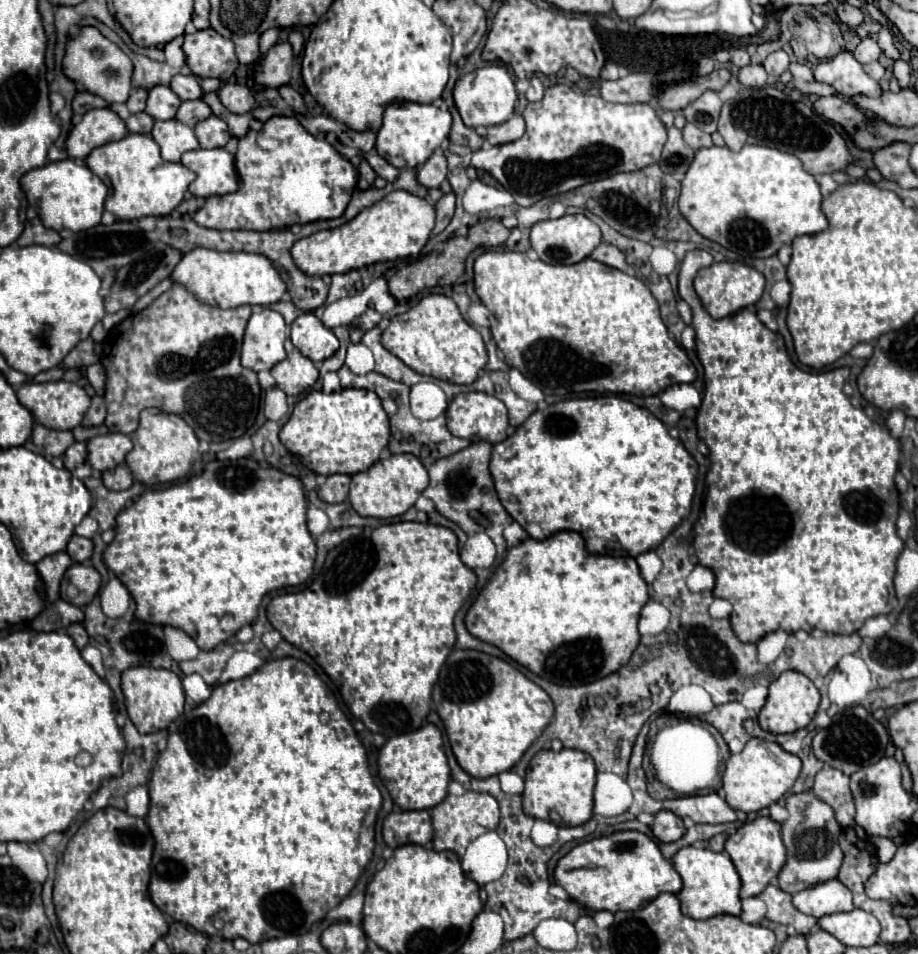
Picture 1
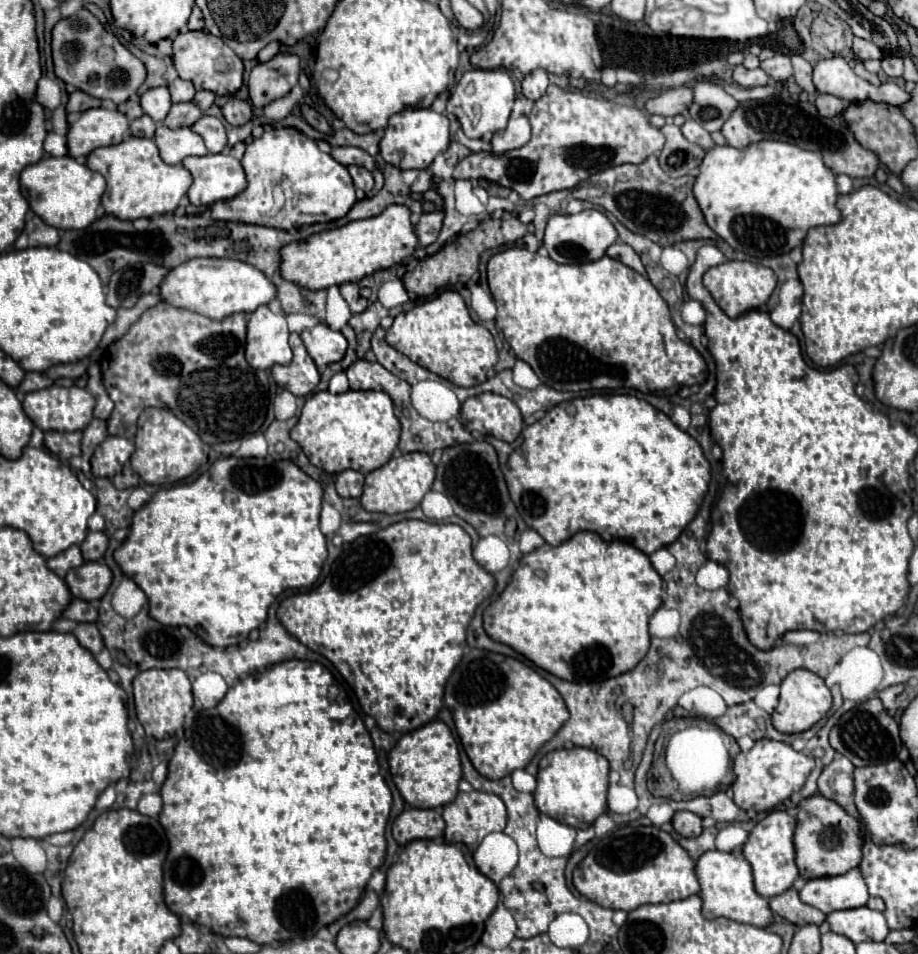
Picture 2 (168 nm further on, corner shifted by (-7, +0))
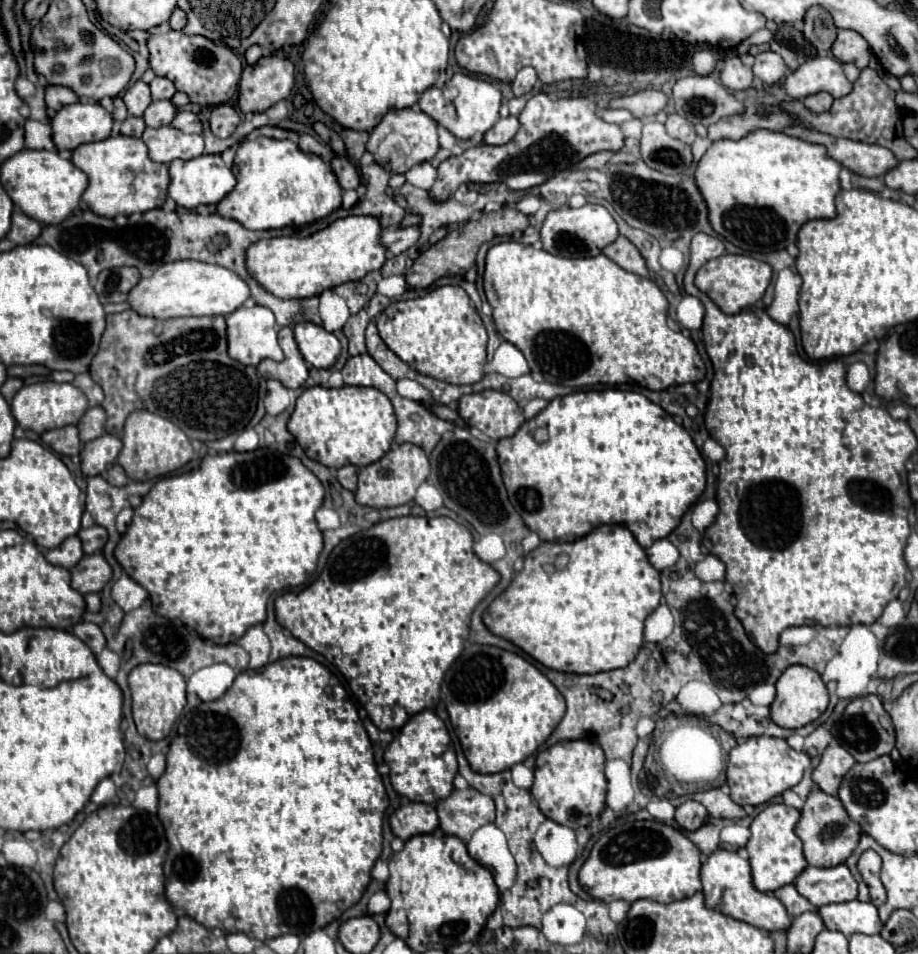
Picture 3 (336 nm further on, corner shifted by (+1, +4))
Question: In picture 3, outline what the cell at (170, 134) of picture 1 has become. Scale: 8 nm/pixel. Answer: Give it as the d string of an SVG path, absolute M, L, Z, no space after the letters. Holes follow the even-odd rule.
M147 127L141 139L149 149L149 157L159 163L171 163L173 159L193 159L203 155L203 137L187 135L175 127Z

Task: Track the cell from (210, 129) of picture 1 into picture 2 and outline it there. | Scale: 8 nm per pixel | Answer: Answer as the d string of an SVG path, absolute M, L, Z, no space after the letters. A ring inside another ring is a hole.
M203 115L197 123L191 125L191 129L203 137L209 153L221 153L227 147L227 135L225 135L225 127L217 117L211 115Z

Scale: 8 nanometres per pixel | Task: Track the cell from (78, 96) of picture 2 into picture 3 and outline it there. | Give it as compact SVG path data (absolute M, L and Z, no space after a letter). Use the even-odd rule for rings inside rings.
M49 85L45 89L45 103L53 111L59 111L63 105L71 105L71 103L77 103L77 101L79 101L79 97L71 89L67 89L67 87Z

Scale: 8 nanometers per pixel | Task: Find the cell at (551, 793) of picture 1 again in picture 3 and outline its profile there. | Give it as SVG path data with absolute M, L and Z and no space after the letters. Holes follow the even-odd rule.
M565 741L557 743L537 755L535 761L535 783L531 795L539 803L541 813L551 819L579 829L585 823L591 823L605 809L605 789L607 781L603 775L605 755L603 749L591 741Z

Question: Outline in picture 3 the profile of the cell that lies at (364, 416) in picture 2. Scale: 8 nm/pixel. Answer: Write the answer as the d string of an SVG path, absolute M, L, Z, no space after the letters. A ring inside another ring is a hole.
M309 387L295 405L295 411L287 423L289 433L297 439L309 459L323 463L325 467L343 467L347 463L365 467L383 457L395 437L395 413L393 405L379 389L373 387Z

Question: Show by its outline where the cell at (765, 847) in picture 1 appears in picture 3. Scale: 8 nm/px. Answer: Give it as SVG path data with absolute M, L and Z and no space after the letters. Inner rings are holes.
M771 803L767 805L751 823L751 837L745 845L749 853L751 863L751 875L753 875L753 887L763 893L771 893L783 885L789 885L797 879L797 875L807 867L807 861L803 857L801 839L795 835L795 825L799 821L799 811L793 807L787 807L783 803Z

